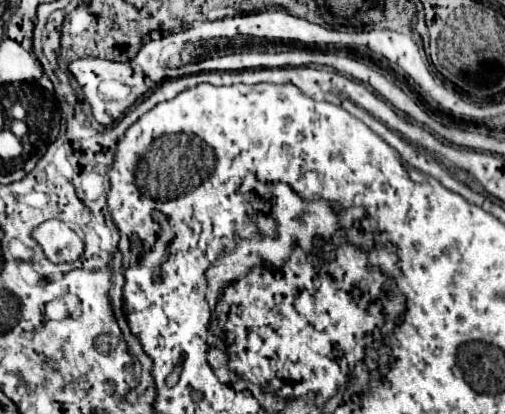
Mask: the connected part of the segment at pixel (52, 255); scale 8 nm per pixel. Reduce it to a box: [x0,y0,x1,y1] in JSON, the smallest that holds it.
[33,220,83,262]

